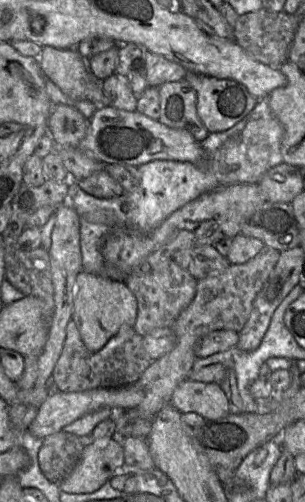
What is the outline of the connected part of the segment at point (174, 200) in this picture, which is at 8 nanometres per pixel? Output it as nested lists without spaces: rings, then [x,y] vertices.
[[[268,97],[257,101],[253,110],[233,127],[223,132],[210,133],[201,143],[205,158],[200,164],[177,160],[153,160],[140,166],[124,165],[131,173],[140,173],[138,187],[112,198],[97,198],[84,192],[76,182],[69,181],[64,204],[72,206],[80,217],[79,244],[82,270],[108,279],[124,282],[127,275],[117,267],[107,264],[101,246],[106,236],[116,227],[123,227],[148,234],[156,229],[169,215],[216,188],[242,183],[258,183],[272,167],[283,162],[281,141],[284,130],[273,115]]]

